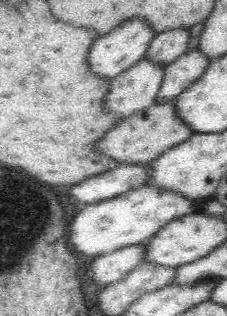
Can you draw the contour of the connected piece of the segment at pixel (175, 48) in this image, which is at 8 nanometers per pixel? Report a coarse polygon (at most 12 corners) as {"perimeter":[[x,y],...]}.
{"perimeter":[[190,30],[156,34],[145,58],[167,66],[188,51]]}

